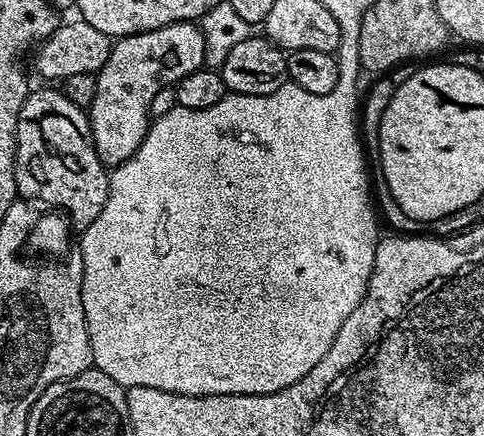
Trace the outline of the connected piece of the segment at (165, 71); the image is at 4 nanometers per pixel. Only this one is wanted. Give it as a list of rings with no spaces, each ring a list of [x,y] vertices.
[[[196,21],[176,22],[163,28],[155,28],[151,32],[129,34],[113,42],[111,52],[107,56],[107,64],[96,73],[94,102],[88,106],[89,127],[93,132],[93,147],[99,152],[101,161],[112,168],[127,160],[143,144],[151,125],[151,100],[155,100],[155,92],[164,86],[173,86],[183,76],[202,69],[205,66],[204,33]]]

